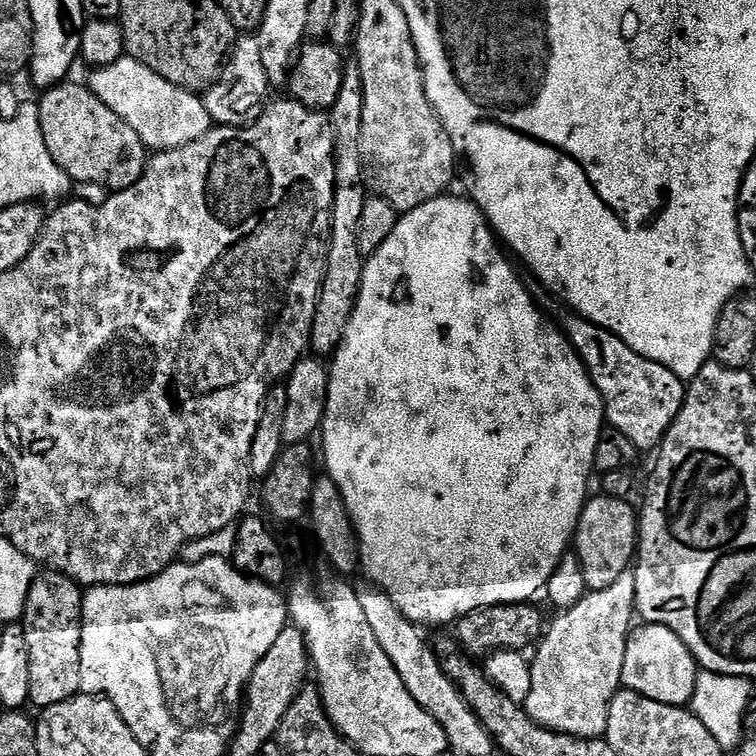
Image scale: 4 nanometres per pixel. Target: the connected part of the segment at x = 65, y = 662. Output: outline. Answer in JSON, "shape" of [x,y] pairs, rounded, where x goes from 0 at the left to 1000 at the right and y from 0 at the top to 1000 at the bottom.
{"shape":[[[58,754],[42,769],[29,824],[34,833],[34,854],[40,858],[40,927],[57,939],[94,926],[106,915],[108,881],[108,817],[111,783],[107,774],[83,757]]]}

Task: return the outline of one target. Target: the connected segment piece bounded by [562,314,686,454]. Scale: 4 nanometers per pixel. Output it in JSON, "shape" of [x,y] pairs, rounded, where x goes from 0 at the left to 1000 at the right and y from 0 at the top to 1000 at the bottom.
{"shape":[[[751,415],[743,427],[743,438],[770,474],[786,511],[794,517],[800,557],[825,574],[847,601],[872,594],[892,553],[897,553],[902,542],[906,504],[899,503],[892,489],[833,463],[823,447],[774,423],[771,418]]]}

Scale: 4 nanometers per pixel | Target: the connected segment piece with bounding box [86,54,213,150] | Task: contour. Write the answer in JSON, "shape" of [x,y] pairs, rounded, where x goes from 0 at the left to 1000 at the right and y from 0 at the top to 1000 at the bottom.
{"shape":[[[163,73],[148,86],[128,89],[122,98],[114,110],[123,124],[135,130],[161,161],[183,172],[183,183],[188,183],[190,194],[197,198],[246,193],[246,188],[267,183],[282,168],[269,131],[261,123],[241,119],[230,114],[230,108],[220,108],[220,103],[204,98],[198,87],[188,87],[188,82],[172,73]]]}

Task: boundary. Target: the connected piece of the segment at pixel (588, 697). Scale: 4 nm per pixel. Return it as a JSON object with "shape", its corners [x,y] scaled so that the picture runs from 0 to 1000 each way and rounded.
{"shape":[[[832,754],[802,780],[779,783],[758,804],[747,804],[735,821],[724,827],[722,835],[702,869],[704,896],[701,918],[696,927],[698,948],[729,968],[763,974],[771,979],[787,979],[799,974],[807,944],[807,929],[821,914],[823,876],[828,870],[828,849],[839,829],[841,787],[839,755]]]}

